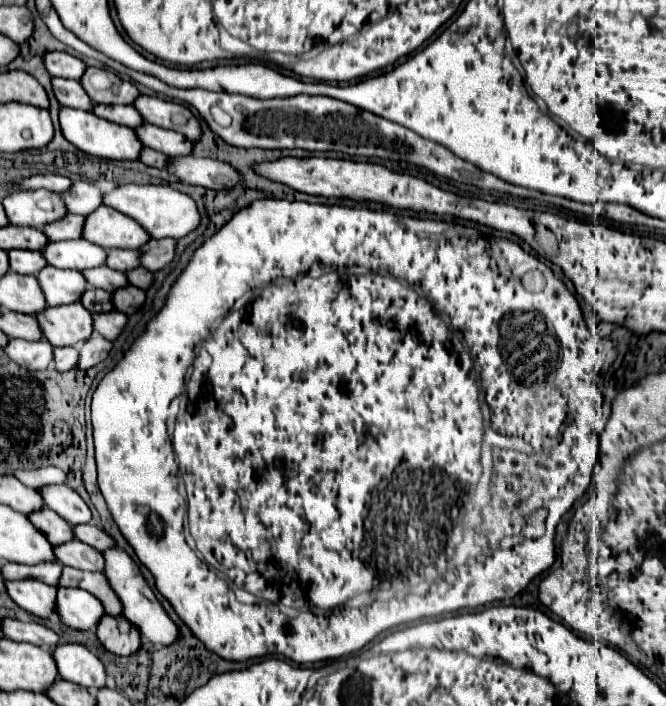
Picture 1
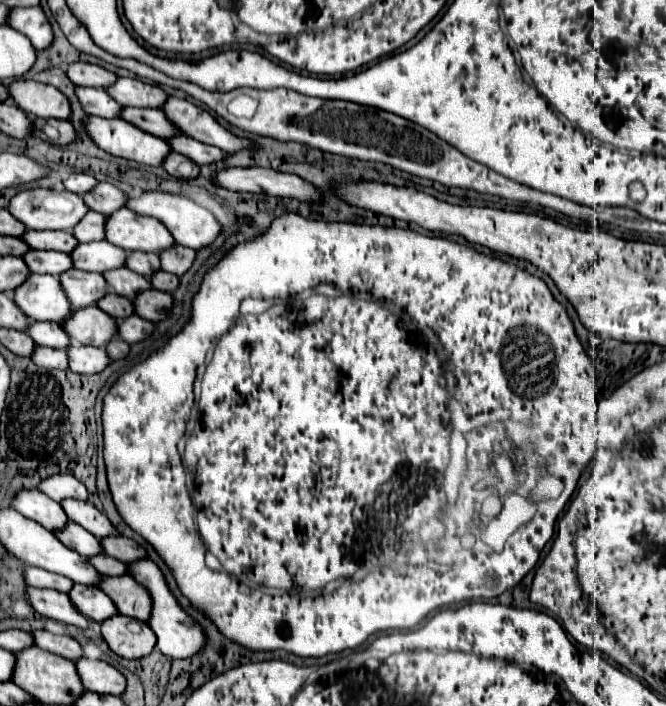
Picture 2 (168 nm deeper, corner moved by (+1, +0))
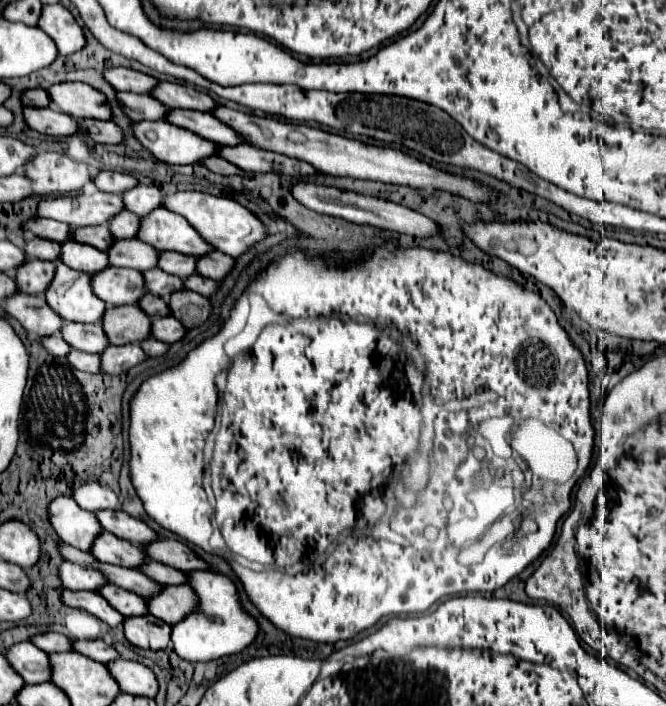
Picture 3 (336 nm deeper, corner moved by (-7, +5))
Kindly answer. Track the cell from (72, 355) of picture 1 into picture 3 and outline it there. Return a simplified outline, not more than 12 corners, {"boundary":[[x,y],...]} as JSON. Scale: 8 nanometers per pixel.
{"boundary":[[137,343],[109,345],[99,353],[101,371],[125,373],[145,353]]}

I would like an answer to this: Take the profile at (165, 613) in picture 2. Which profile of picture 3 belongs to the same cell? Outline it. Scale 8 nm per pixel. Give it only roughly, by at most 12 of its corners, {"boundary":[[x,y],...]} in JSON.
{"boundary":[[187,571],[197,607],[171,625],[181,659],[197,663],[243,651],[257,621],[235,585]]}

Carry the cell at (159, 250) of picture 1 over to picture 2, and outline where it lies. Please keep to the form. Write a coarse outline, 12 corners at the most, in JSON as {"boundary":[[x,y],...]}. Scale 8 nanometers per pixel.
{"boundary":[[173,246],[159,252],[163,270],[183,276],[195,250]]}

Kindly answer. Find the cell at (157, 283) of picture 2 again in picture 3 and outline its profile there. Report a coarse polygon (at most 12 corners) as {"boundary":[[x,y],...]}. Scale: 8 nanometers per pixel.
{"boundary":[[201,275],[183,279],[185,289],[205,297],[217,289],[217,281]]}

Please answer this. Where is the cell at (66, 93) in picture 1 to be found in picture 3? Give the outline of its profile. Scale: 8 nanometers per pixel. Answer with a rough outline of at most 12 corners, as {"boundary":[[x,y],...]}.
{"boundary":[[117,91],[131,121],[159,121],[169,107],[151,95]]}

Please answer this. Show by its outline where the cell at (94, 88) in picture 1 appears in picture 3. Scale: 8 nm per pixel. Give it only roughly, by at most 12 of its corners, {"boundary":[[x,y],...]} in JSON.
{"boundary":[[159,81],[151,97],[171,109],[209,111],[207,93]]}

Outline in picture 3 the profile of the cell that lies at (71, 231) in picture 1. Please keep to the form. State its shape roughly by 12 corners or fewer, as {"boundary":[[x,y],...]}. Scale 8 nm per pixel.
{"boundary":[[121,211],[107,221],[115,239],[131,239],[139,217]]}

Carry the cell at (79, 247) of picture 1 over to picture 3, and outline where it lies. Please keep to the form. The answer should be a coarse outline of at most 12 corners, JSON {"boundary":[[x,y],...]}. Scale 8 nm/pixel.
{"boundary":[[115,239],[109,265],[153,269],[157,249],[139,239]]}

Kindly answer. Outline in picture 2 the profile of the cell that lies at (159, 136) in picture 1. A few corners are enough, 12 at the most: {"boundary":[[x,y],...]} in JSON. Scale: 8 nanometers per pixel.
{"boundary":[[189,136],[169,140],[171,148],[195,164],[215,164],[227,152]]}

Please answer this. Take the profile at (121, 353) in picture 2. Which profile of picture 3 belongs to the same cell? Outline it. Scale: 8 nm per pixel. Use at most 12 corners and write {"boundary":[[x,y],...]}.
{"boundary":[[147,337],[139,343],[151,357],[163,355],[169,345]]}

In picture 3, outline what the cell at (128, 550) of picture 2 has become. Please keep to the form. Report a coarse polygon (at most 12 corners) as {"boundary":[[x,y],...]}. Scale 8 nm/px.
{"boundary":[[155,539],[143,553],[179,571],[207,569],[179,541]]}

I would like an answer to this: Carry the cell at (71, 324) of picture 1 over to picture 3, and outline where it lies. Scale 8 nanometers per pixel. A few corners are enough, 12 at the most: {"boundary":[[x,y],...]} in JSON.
{"boundary":[[137,305],[105,309],[101,327],[111,345],[139,343],[151,319]]}

